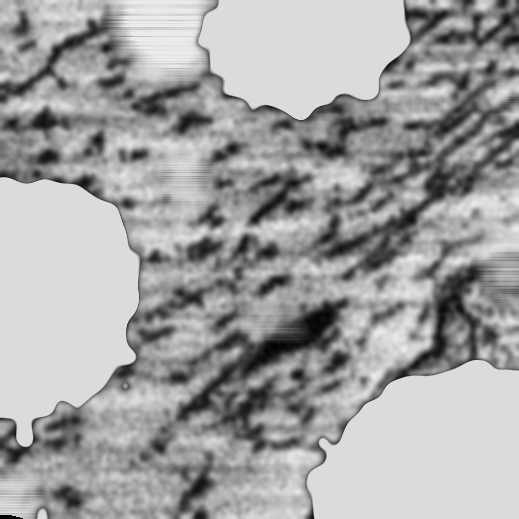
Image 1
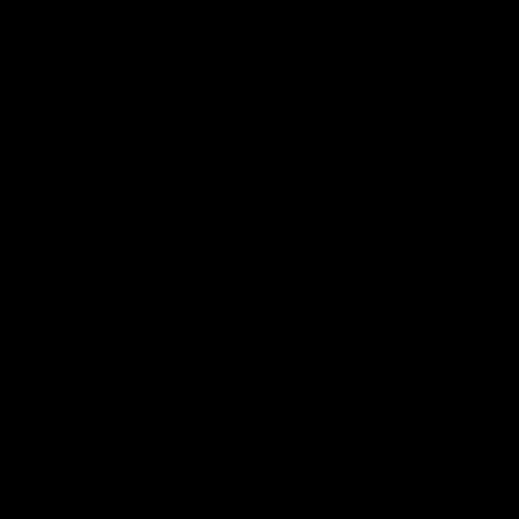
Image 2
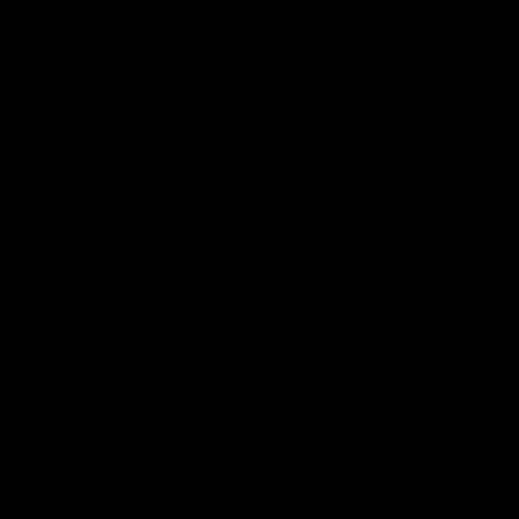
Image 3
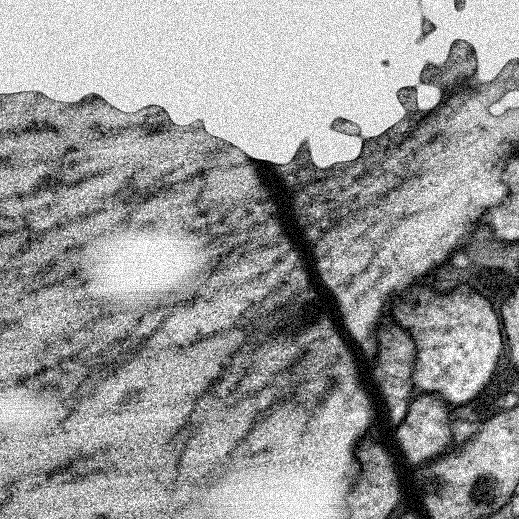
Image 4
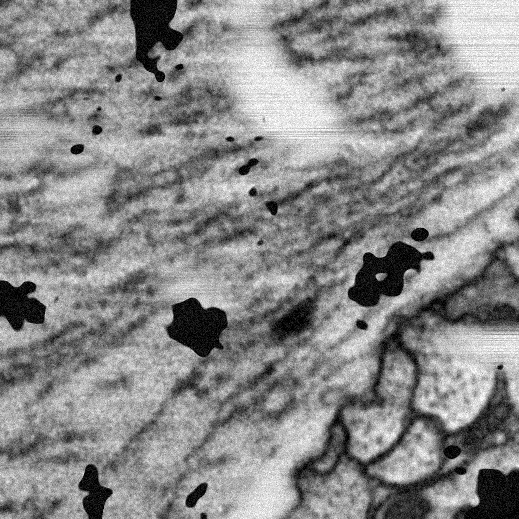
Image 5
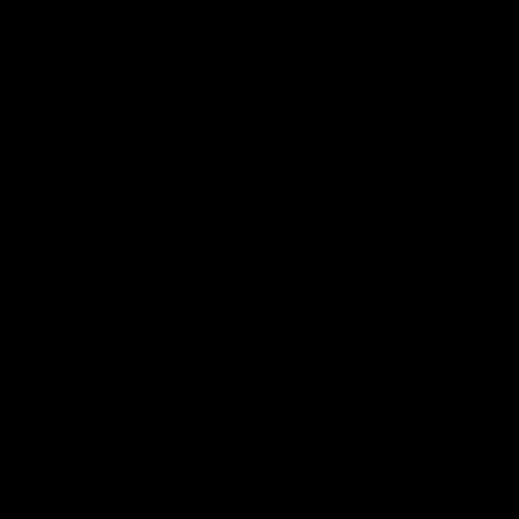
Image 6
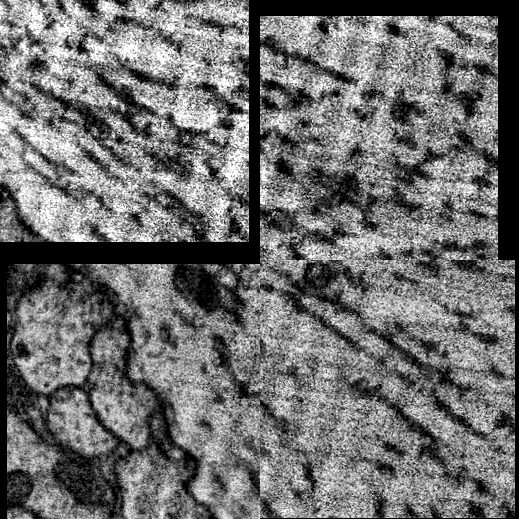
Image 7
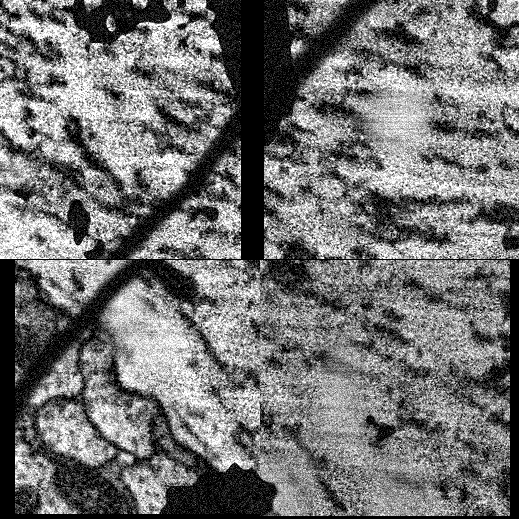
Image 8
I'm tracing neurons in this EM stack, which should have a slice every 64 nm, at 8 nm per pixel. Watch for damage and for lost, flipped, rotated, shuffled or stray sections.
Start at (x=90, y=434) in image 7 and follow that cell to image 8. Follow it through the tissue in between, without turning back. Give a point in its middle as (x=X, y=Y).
(x=63, y=424)

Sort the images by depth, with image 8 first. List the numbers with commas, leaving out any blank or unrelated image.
8, 7, 5, 4, 1

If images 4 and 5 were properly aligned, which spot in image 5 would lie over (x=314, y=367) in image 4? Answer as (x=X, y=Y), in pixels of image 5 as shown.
(x=274, y=387)

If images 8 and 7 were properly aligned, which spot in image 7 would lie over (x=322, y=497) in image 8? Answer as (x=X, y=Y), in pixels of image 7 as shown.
(x=316, y=508)

